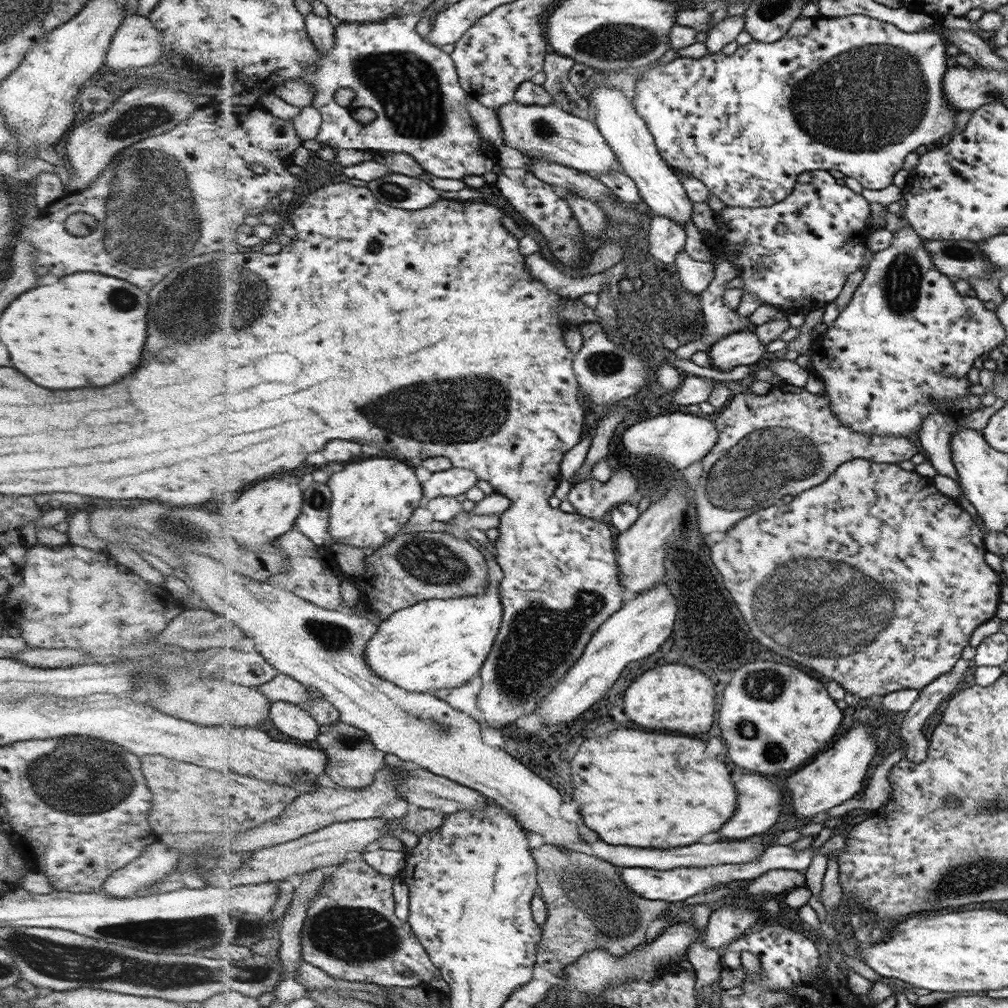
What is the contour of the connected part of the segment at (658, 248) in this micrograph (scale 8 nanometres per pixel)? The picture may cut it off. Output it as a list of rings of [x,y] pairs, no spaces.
[[[655,215],[648,230],[649,252],[656,262],[670,264],[676,255],[685,248],[684,227],[671,218]]]

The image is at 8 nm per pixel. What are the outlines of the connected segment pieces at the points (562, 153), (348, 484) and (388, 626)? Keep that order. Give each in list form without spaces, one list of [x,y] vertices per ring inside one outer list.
[[[514,101],[495,112],[500,119],[502,138],[507,147],[589,175],[617,172],[620,164],[616,152],[593,121],[578,118],[554,104],[524,105]]]
[[[370,458],[342,466],[330,480],[334,488],[331,516],[333,542],[364,549],[366,555],[384,546],[411,521],[426,499],[426,491],[416,470],[408,461]]]
[[[488,585],[484,594],[456,600],[432,599],[420,602],[411,608],[396,612],[392,618],[381,623],[381,631],[368,643],[366,660],[370,668],[383,679],[394,681],[410,692],[434,692],[436,688],[453,688],[470,682],[480,672],[493,651],[493,644],[501,631],[504,606],[496,586]]]

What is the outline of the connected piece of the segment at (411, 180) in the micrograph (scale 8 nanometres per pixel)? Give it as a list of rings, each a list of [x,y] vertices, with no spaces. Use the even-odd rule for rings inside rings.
[[[399,173],[368,182],[371,191],[384,203],[394,208],[422,210],[442,199],[440,189],[430,186],[420,178]]]

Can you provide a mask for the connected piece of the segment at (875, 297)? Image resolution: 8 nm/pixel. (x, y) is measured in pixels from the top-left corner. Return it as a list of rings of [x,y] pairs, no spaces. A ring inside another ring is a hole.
[[[912,227],[903,228],[893,236],[894,242],[886,250],[879,251],[872,257],[865,277],[854,291],[846,308],[840,311],[832,324],[829,324],[824,335],[814,339],[807,354],[812,359],[810,374],[823,382],[823,394],[831,400],[834,414],[847,427],[853,428],[859,433],[908,436],[921,430],[926,415],[940,411],[939,404],[943,400],[958,400],[958,398],[970,396],[970,392],[968,392],[970,382],[968,382],[966,374],[972,370],[972,362],[976,362],[976,358],[980,358],[982,354],[988,354],[994,348],[1002,346],[1005,342],[1006,331],[1004,325],[998,320],[995,311],[986,309],[978,297],[962,296],[955,289],[955,283],[933,263],[932,257],[926,252],[926,248],[922,244],[924,239]]]

